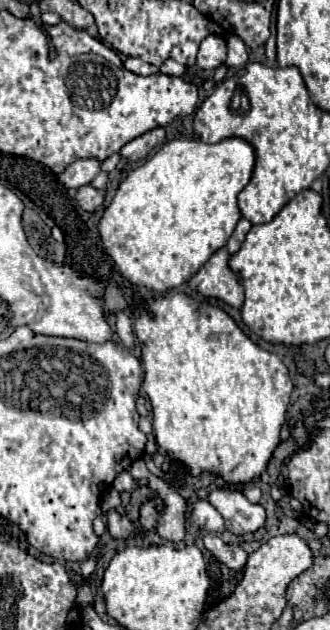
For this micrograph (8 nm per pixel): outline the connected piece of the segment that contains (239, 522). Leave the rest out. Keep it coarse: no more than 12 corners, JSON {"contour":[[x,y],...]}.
{"contour":[[216,488],[208,502],[232,534],[266,522],[262,504],[240,490]]}

